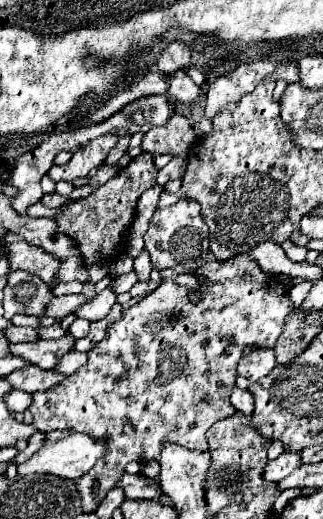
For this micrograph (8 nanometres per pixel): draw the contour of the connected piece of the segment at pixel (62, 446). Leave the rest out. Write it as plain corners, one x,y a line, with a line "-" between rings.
72,433
56,443
46,441
26,463
18,463
16,467
20,477
48,473
62,479
78,479
90,471
104,453
106,441
94,441
88,435

